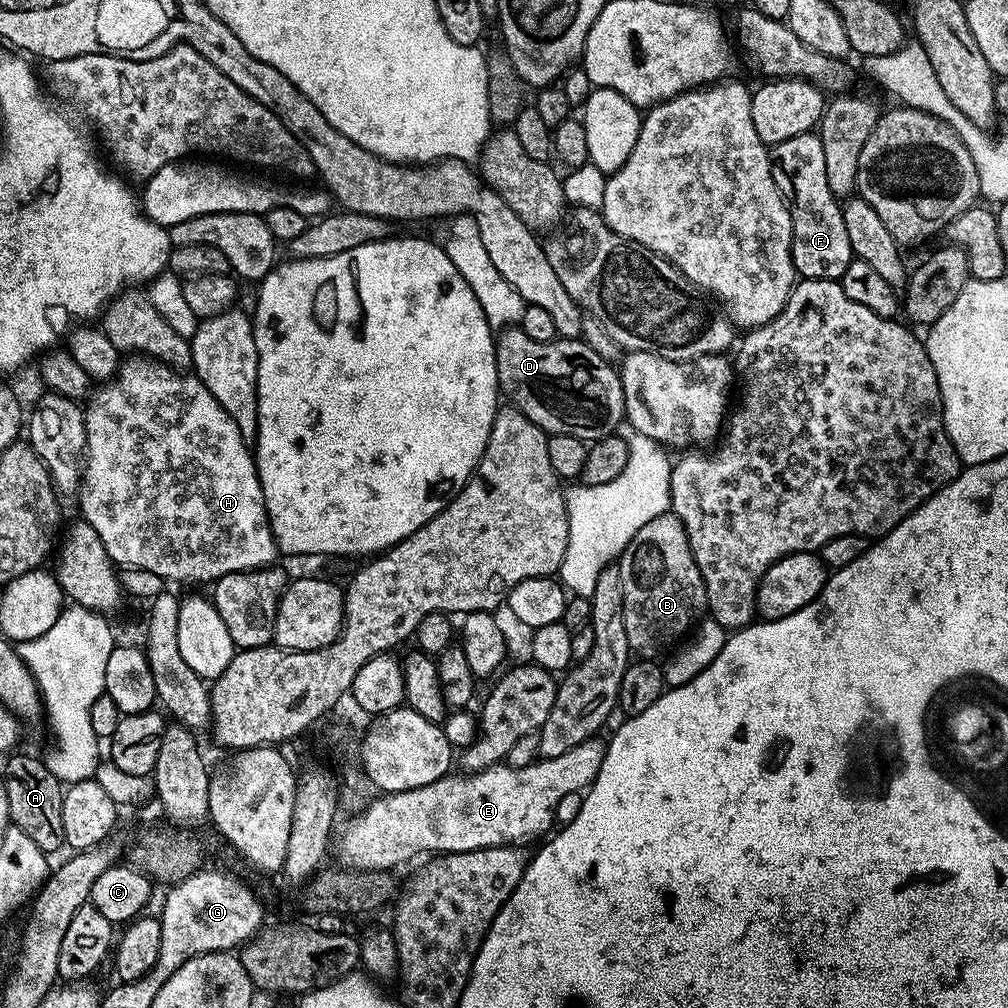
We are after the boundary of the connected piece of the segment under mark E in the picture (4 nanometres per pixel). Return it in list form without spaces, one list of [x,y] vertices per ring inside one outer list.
[[[593,738],[566,750],[566,754],[537,759],[530,766],[509,768],[501,762],[481,772],[443,776],[430,786],[377,795],[377,800],[345,822],[340,837],[334,840],[334,856],[345,869],[389,871],[425,854],[523,845],[523,840],[553,831],[556,807],[566,794],[583,793],[592,787],[605,751],[605,741]]]

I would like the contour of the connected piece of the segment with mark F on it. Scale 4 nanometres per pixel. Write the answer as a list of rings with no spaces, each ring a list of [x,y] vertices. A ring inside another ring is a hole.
[[[815,131],[786,138],[786,142],[771,145],[772,171],[776,173],[776,183],[784,193],[792,215],[792,261],[797,277],[806,280],[841,280],[846,274],[846,266],[853,260],[850,237],[846,234],[846,222],[842,222],[842,204],[830,190],[826,182],[826,161],[822,154],[822,142]]]

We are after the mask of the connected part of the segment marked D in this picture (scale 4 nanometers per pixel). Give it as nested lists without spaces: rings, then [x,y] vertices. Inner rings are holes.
[[[509,326],[495,337],[496,342],[496,369],[498,370],[498,382],[500,383],[500,391],[506,397],[509,396],[511,403],[522,414],[526,414],[526,418],[530,418],[530,422],[534,422],[544,432],[557,436],[558,434],[570,434],[574,438],[585,442],[600,440],[603,436],[613,435],[625,423],[624,415],[624,391],[622,390],[622,382],[620,381],[619,371],[609,361],[602,359],[598,354],[594,354],[594,350],[590,350],[590,346],[585,344],[580,338],[557,338],[550,342],[534,342],[534,338],[526,338],[526,334],[519,326]]]

